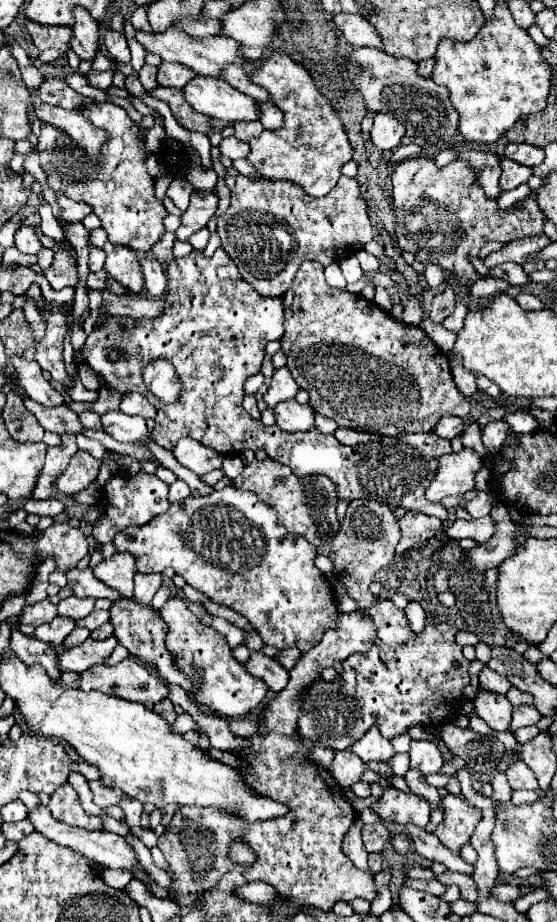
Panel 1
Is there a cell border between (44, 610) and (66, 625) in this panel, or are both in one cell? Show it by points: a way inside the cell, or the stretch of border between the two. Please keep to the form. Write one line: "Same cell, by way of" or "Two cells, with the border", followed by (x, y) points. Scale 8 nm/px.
Two cells, with the border (36, 628), (39, 627), (39, 625), (44, 625), (45, 623), (52, 621), (58, 614)

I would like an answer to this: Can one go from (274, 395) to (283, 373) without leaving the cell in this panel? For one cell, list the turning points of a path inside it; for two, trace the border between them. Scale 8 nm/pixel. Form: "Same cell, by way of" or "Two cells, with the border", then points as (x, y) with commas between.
Same cell, by way of (283, 387)

